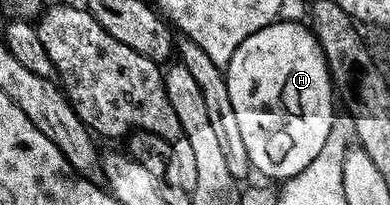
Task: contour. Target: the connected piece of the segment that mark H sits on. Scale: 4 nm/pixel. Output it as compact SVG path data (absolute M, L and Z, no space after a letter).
M274 21L248 35L248 39L244 39L240 47L236 47L224 72L228 95L232 99L232 108L236 111L240 136L244 139L244 148L248 151L251 166L257 172L259 169L266 179L285 179L304 171L304 167L308 167L308 163L312 163L312 159L320 155L320 147L324 147L336 116L334 84L330 82L324 51L311 29L302 21Z

